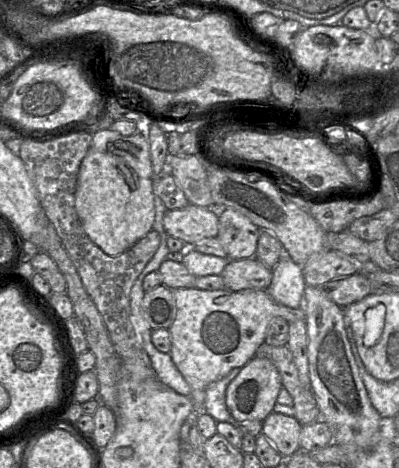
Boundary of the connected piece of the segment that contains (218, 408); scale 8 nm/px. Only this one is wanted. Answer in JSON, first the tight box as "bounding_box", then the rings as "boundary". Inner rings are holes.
{"bounding_box":[205,368,242,426],"boundary":[[[233,368],[226,376],[209,384],[205,389],[205,412],[217,422],[227,422],[238,426],[226,405],[226,389],[242,368]]]}

